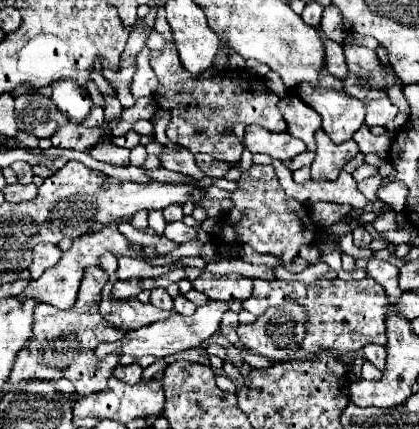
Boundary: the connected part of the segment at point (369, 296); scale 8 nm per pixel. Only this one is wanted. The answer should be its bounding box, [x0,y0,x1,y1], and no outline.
[242,278,390,354]

